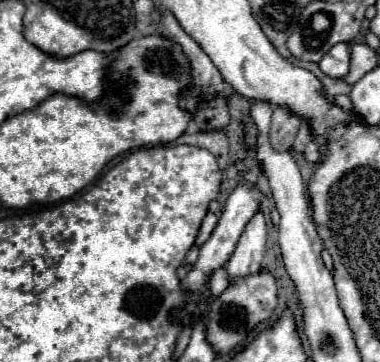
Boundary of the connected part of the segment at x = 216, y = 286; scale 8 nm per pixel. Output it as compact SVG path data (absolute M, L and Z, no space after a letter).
M217 268L213 272L213 278L211 278L211 292L213 292L213 298L219 296L225 288L227 288L229 280L227 280L227 272L223 272L223 268Z

